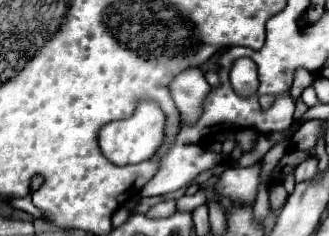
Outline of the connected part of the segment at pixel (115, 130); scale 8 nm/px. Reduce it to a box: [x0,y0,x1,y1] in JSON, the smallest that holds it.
[98,99,166,166]

